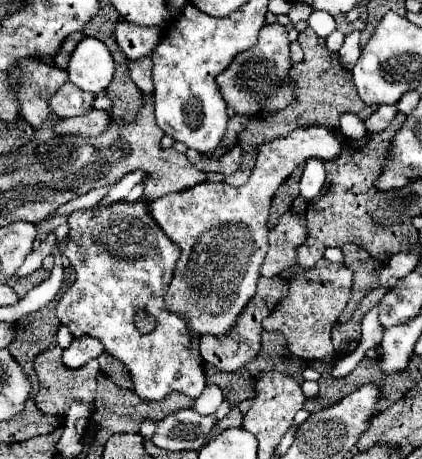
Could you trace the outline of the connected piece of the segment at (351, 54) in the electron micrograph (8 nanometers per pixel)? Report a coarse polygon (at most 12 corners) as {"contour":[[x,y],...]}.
{"contour":[[361,31],[345,35],[339,49],[343,67],[351,69],[361,53]]}

